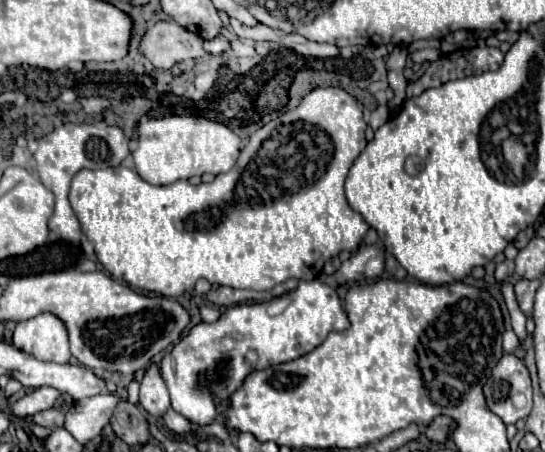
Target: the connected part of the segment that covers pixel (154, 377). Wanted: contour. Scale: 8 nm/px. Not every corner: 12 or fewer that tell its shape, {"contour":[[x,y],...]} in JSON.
{"contour":[[156,364],[140,384],[140,404],[154,418],[170,408]]}

